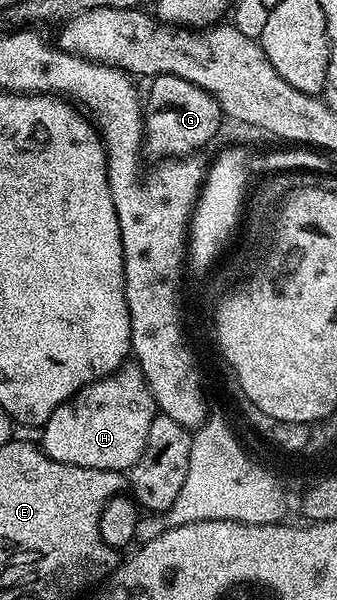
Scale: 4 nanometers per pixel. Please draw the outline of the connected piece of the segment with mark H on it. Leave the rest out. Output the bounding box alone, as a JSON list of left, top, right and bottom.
[40,361,158,473]

